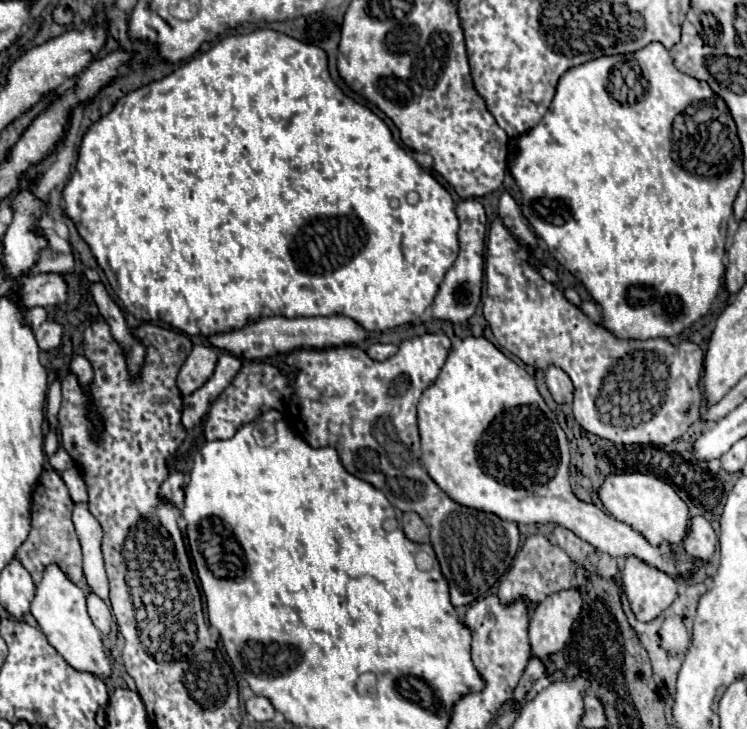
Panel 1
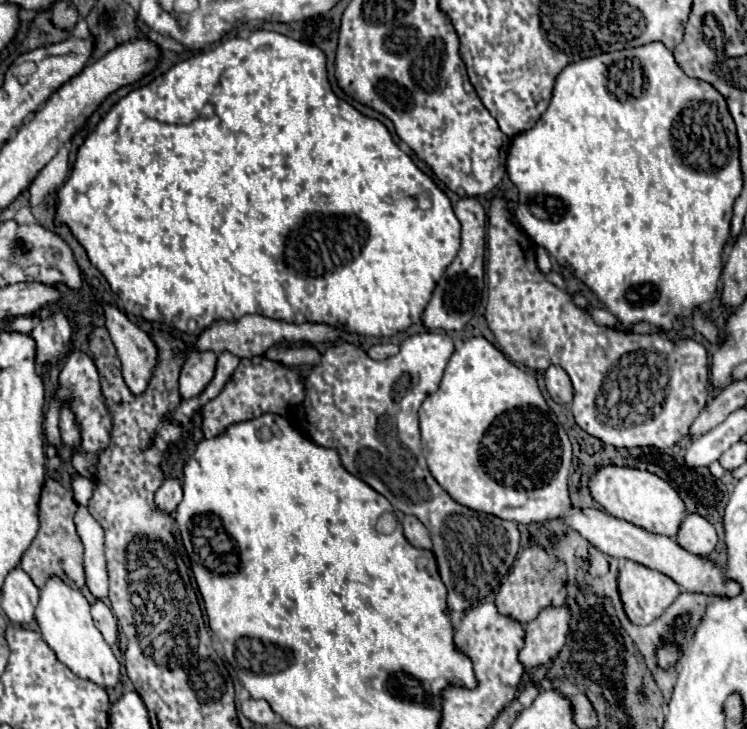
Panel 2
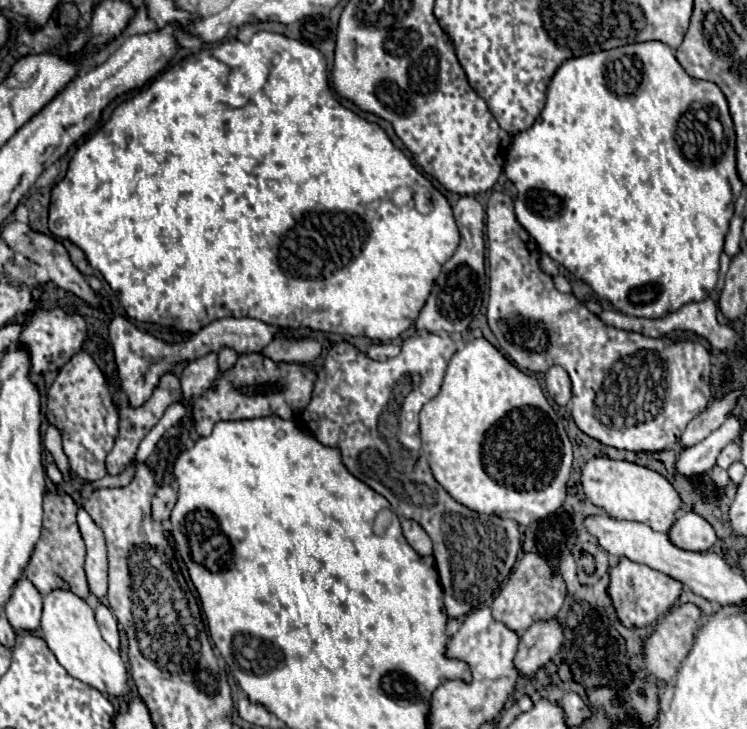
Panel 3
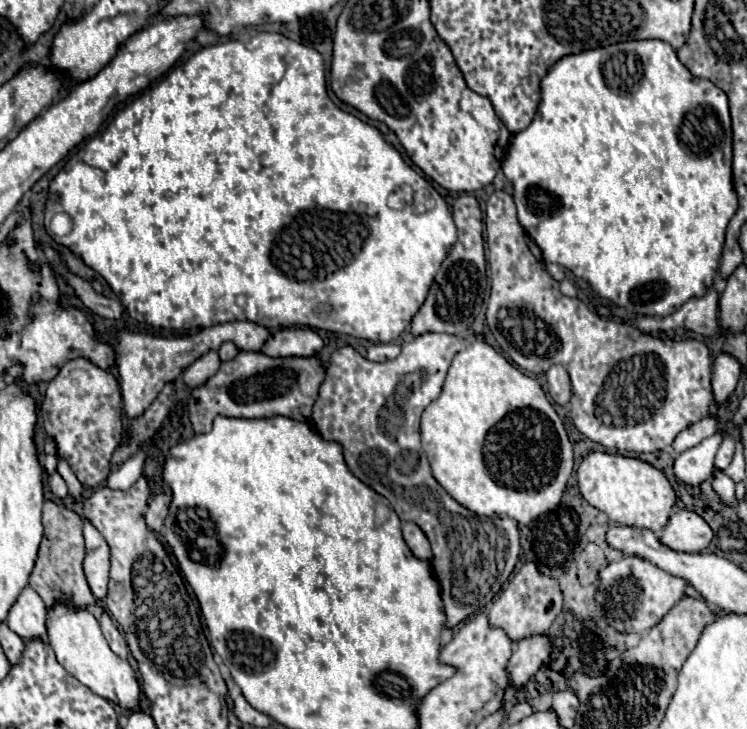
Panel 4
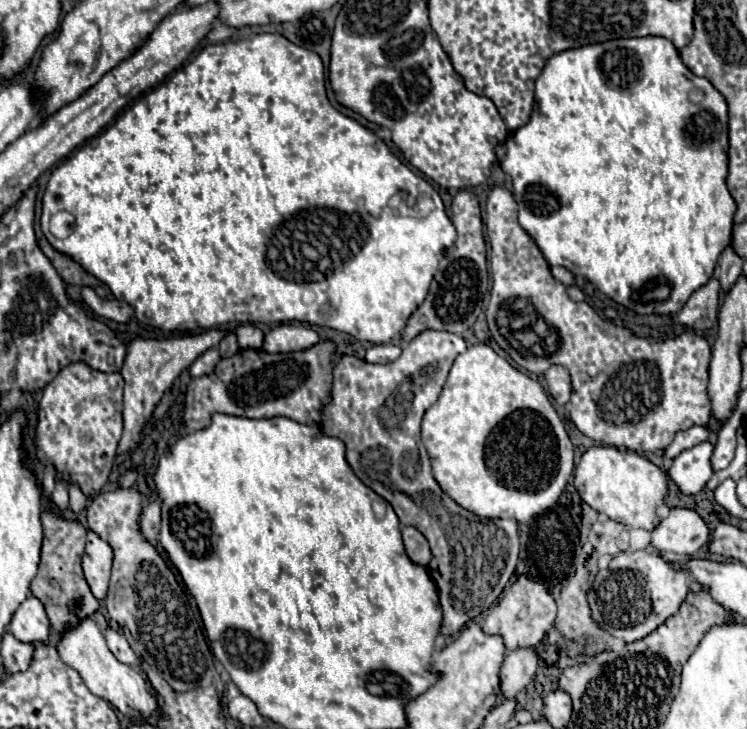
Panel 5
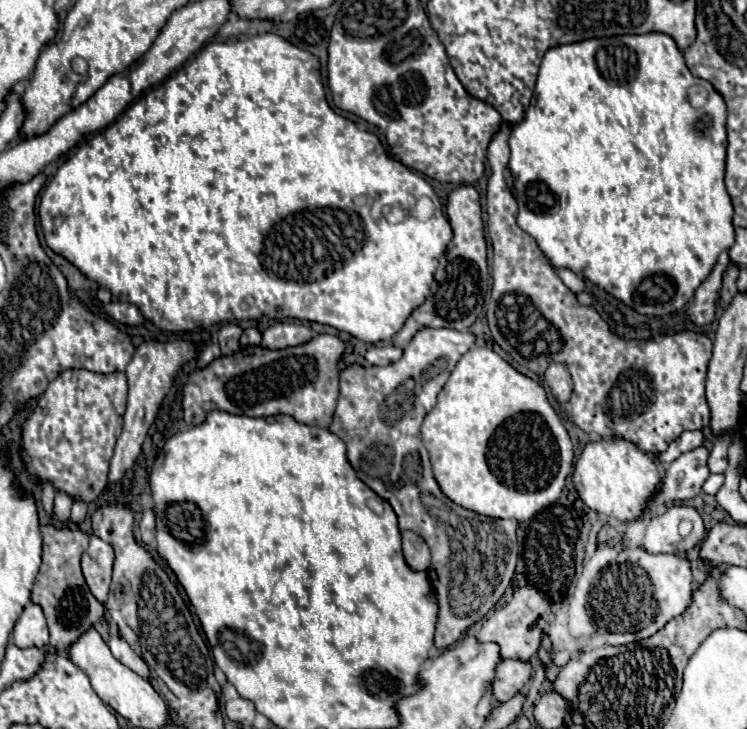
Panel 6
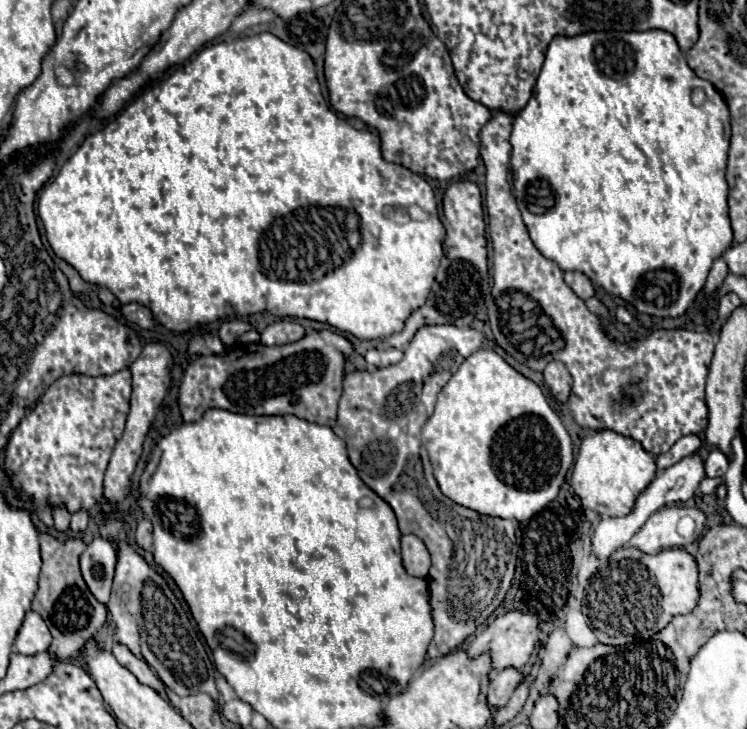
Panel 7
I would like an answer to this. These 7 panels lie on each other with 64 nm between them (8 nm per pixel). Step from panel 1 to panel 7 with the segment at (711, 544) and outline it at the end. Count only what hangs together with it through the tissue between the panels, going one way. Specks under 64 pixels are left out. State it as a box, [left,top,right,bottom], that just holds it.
[630,508,706,554]

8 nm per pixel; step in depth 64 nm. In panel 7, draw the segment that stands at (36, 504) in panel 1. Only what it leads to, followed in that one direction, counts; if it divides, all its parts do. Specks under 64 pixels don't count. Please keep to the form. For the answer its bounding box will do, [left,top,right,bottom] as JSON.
[32,534,106,660]

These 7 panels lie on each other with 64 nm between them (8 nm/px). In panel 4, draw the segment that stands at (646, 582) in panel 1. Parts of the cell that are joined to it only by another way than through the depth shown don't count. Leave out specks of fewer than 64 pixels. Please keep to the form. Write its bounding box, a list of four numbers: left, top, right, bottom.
[596,556,686,632]

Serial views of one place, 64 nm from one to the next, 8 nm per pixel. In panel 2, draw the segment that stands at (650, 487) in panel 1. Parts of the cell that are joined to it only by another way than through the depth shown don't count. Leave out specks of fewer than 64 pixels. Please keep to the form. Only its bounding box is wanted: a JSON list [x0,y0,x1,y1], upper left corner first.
[590,466,686,538]

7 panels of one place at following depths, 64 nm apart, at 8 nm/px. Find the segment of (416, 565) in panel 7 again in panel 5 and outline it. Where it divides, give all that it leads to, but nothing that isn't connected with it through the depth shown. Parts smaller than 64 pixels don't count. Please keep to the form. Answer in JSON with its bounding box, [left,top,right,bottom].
[402,526,432,566]

